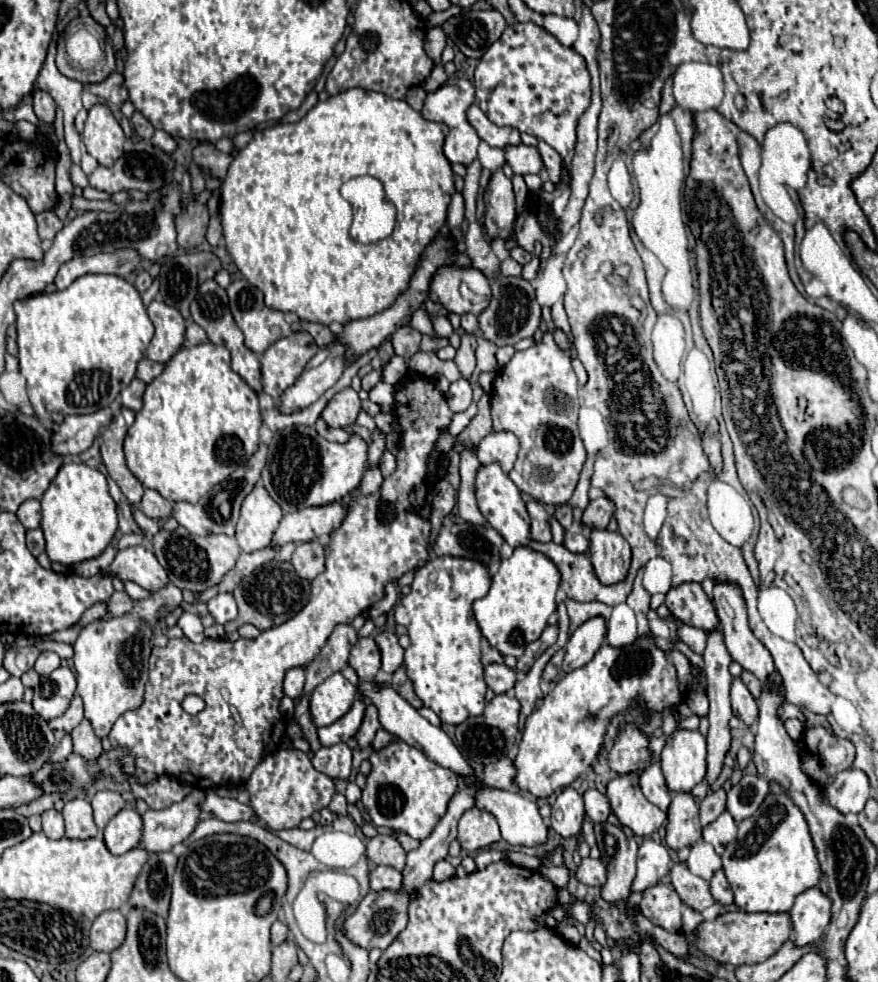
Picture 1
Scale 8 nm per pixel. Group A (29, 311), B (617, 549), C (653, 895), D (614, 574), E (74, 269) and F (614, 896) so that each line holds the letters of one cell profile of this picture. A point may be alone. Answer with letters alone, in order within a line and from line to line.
A
B D
C
E
F

